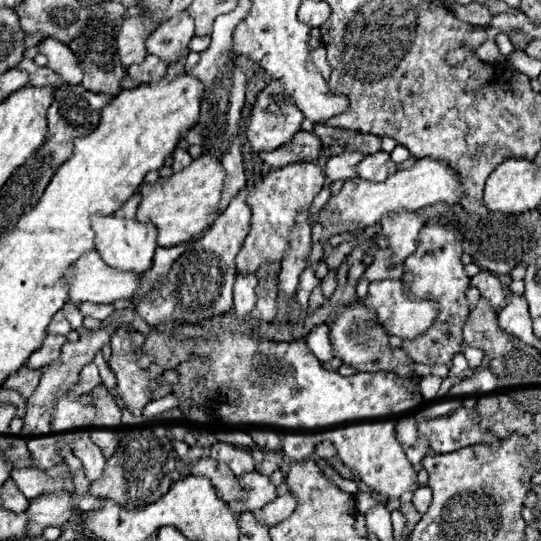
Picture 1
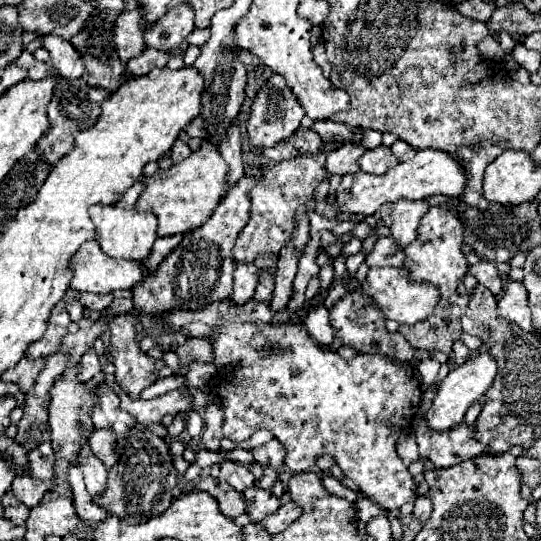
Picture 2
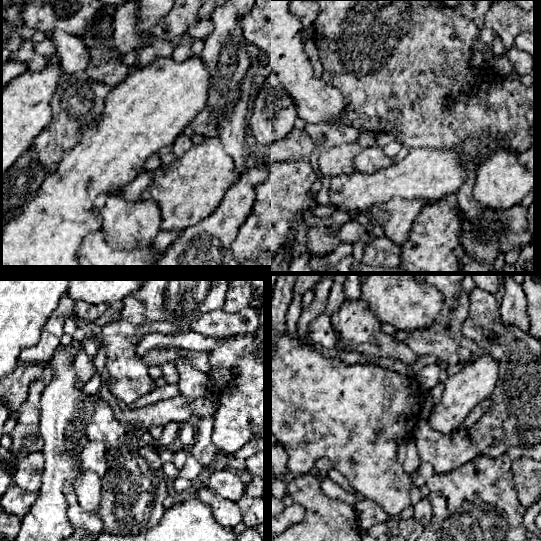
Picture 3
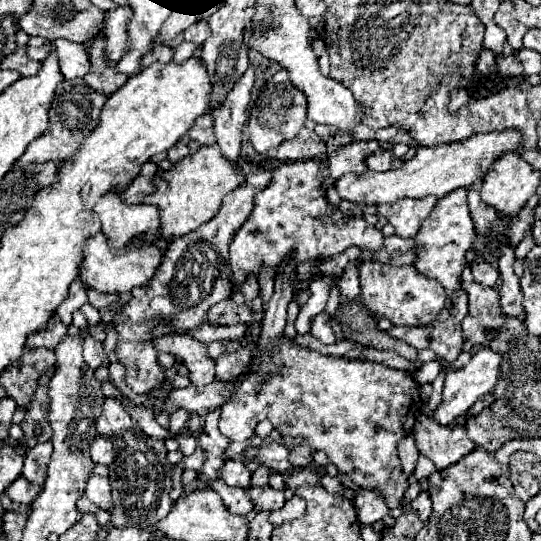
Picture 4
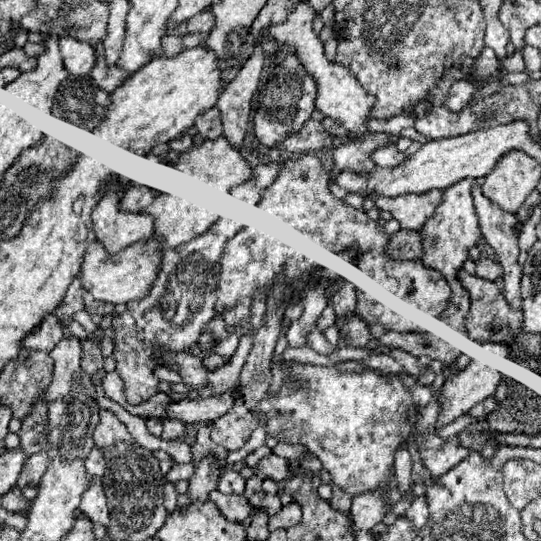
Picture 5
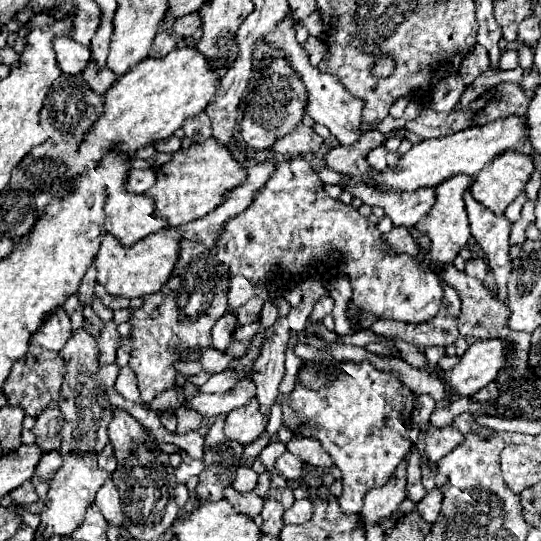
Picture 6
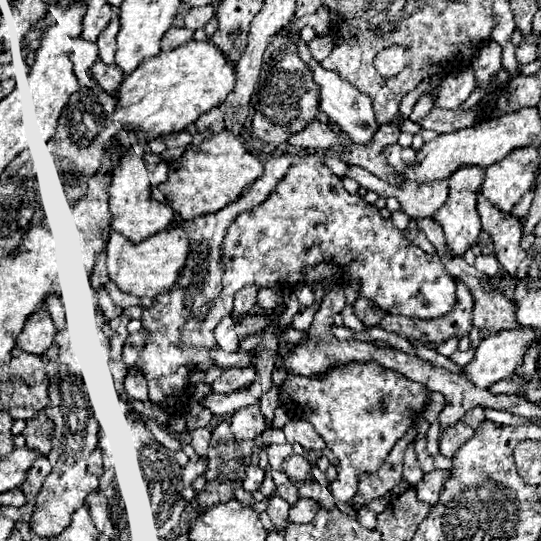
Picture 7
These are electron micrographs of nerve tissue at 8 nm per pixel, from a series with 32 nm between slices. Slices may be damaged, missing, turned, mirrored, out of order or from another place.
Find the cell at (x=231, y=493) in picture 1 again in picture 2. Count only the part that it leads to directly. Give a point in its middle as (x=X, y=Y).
(x=234, y=504)

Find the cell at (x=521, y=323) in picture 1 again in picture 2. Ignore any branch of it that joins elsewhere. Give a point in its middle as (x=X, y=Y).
(x=513, y=305)

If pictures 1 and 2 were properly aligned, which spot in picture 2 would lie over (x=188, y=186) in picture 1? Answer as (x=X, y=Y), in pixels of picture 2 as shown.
(x=187, y=178)

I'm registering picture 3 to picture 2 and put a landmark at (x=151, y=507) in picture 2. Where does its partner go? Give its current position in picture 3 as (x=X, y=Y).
(x=143, y=517)

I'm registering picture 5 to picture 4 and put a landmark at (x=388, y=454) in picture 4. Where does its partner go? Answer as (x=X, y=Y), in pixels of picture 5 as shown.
(x=384, y=462)

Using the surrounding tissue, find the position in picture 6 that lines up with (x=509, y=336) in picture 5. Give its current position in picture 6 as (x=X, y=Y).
(x=500, y=334)

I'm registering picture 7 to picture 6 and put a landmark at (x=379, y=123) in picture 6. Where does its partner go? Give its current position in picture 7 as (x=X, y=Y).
(x=390, y=118)

